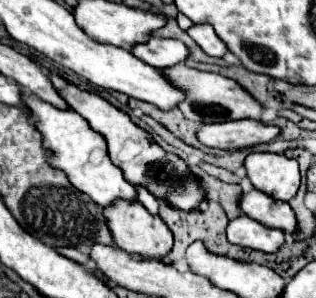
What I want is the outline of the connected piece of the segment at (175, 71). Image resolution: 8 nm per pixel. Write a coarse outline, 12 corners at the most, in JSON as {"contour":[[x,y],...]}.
{"contour":[[190,67],[164,69],[188,91],[196,123],[262,117],[262,103],[234,79]]}

